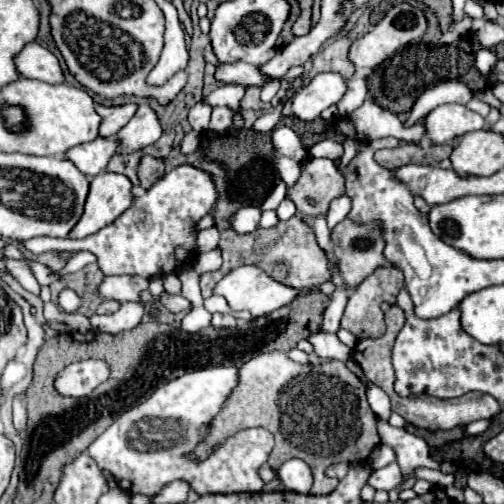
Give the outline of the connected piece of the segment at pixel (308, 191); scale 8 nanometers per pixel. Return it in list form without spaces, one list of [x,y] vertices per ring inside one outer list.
[[[312,159],[302,163],[302,177],[296,187],[288,189],[288,199],[296,203],[298,215],[304,221],[312,221],[318,213],[326,213],[334,193],[344,187],[340,173],[330,159]]]

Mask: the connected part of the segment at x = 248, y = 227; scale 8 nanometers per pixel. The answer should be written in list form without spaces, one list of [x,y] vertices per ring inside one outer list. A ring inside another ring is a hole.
[[[242,207],[232,219],[232,229],[236,229],[238,233],[256,231],[260,215],[262,215],[262,211],[258,207]]]

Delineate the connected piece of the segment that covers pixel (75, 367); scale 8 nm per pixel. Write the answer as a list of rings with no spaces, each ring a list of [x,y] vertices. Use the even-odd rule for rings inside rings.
[[[80,361],[72,363],[66,369],[58,373],[58,379],[54,383],[56,391],[60,395],[68,397],[84,397],[92,389],[96,389],[104,379],[108,377],[108,367],[102,361]]]

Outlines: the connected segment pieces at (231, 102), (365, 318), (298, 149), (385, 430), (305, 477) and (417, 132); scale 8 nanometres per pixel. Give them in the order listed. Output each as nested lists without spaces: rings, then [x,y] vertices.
[[[220,85],[216,91],[212,91],[208,97],[204,97],[204,103],[208,103],[210,107],[228,105],[238,111],[244,91],[246,91],[246,87],[242,87],[242,85]]]
[[[394,265],[388,267],[380,267],[376,269],[372,275],[368,275],[350,295],[348,305],[344,309],[344,317],[340,327],[348,329],[352,335],[356,335],[358,339],[370,339],[370,337],[380,337],[384,335],[384,309],[382,305],[394,305],[396,303],[396,295],[398,291],[404,287],[404,273],[400,269],[396,269]]]
[[[279,126],[274,128],[271,132],[271,141],[277,154],[292,157],[296,161],[304,161],[304,157],[308,155],[306,149],[300,145],[298,135],[289,127]]]
[[[378,419],[378,435],[380,435],[384,445],[394,449],[396,463],[402,467],[402,473],[408,477],[398,489],[390,491],[390,501],[392,503],[398,501],[398,491],[400,489],[406,489],[406,487],[414,485],[414,477],[410,477],[410,473],[416,467],[422,467],[422,465],[428,463],[430,469],[440,469],[440,463],[430,457],[428,443],[422,437],[418,437],[414,433],[408,433],[406,429],[392,427],[390,423],[386,423],[382,419]]]
[[[288,459],[284,465],[280,465],[278,477],[284,483],[286,491],[308,493],[312,487],[312,471],[300,459]]]
[[[372,95],[364,99],[364,103],[352,113],[352,119],[356,123],[358,139],[382,139],[382,137],[396,137],[406,143],[420,143],[424,137],[424,127],[418,123],[410,129],[404,129],[398,125],[398,117],[394,113],[388,113],[388,109],[380,109],[376,101],[372,101]]]

